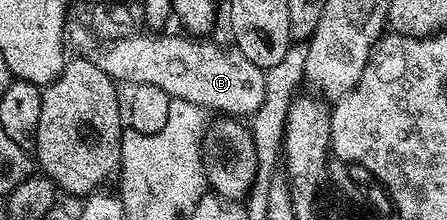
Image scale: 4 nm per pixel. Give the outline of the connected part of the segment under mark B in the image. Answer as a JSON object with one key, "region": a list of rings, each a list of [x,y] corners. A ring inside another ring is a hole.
{"region":[[[71,22],[68,27],[68,47],[75,56],[92,60],[100,70],[115,81],[130,83],[129,85],[150,84],[164,89],[173,99],[192,101],[199,107],[212,109],[230,117],[252,117],[264,101],[266,81],[265,70],[253,65],[252,61],[240,53],[237,47],[227,45],[220,47],[204,39],[166,35],[167,33],[135,33],[127,39],[118,39],[115,43],[99,41],[85,22]]]}

